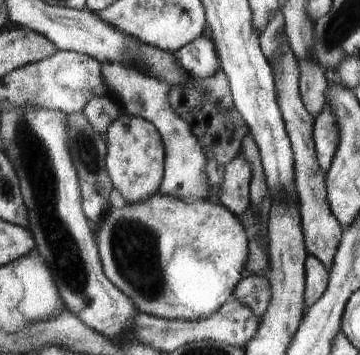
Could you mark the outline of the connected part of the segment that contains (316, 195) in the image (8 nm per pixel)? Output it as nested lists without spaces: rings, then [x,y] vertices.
[[[285,34],[282,35],[280,51],[282,52],[282,56],[279,56],[274,61],[274,65],[277,69],[273,71],[272,67],[272,72],[274,73],[274,87],[276,88],[278,109],[281,113],[283,124],[285,125],[285,130],[287,131],[287,136],[289,137],[293,151],[294,185],[299,212],[302,218],[304,241],[306,242],[307,252],[311,256],[317,257],[317,259],[325,265],[327,271],[331,271],[333,259],[335,259],[335,255],[337,255],[337,247],[339,247],[341,237],[343,237],[343,229],[329,207],[327,187],[325,187],[325,174],[323,173],[323,169],[319,167],[319,161],[316,159],[314,149],[314,119],[307,113],[300,99],[298,85],[300,72],[296,56],[290,49]]]

